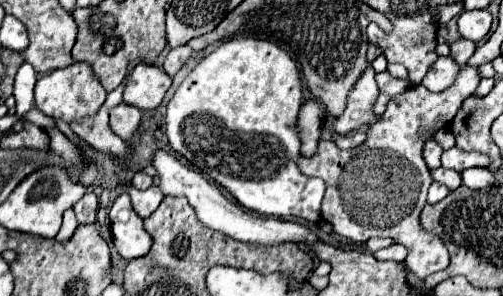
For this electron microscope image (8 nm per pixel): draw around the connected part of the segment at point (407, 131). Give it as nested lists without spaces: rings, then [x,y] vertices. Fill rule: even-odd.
[[[465,66],[455,82],[443,92],[429,92],[425,86],[409,86],[397,98],[391,98],[379,122],[367,128],[367,140],[355,150],[339,150],[331,140],[319,140],[317,152],[311,158],[301,156],[297,166],[305,176],[325,180],[327,190],[321,205],[321,216],[333,226],[333,232],[351,240],[367,242],[369,238],[393,238],[407,248],[407,268],[417,278],[443,270],[449,264],[447,248],[439,236],[423,230],[419,214],[425,206],[427,190],[433,182],[423,160],[423,144],[439,128],[451,124],[463,100],[479,84],[477,68]],[[421,130],[425,134],[421,134]]]

